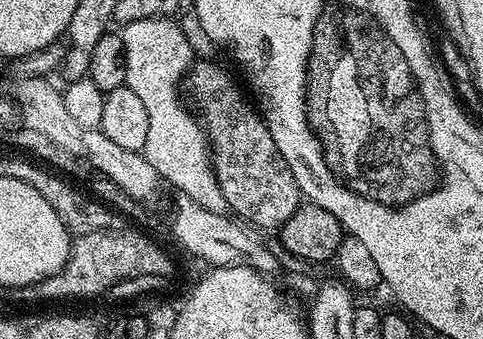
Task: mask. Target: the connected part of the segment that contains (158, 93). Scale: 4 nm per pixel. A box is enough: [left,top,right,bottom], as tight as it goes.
[119,17,228,214]

